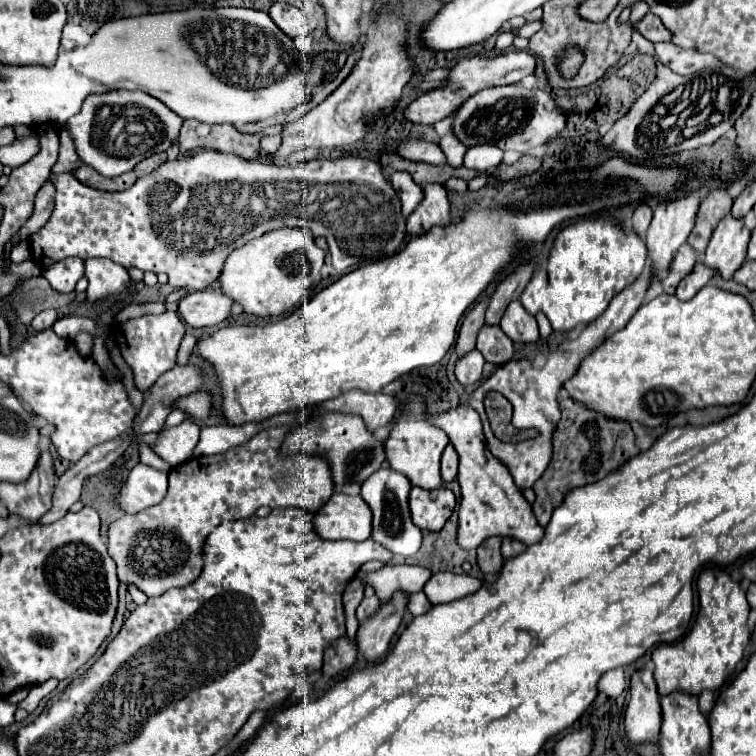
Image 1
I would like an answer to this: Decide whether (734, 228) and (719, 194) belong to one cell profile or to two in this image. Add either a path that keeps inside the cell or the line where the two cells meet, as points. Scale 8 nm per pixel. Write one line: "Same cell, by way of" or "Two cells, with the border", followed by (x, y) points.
Two cells, with the border (699, 258), (704, 254), (712, 233), (720, 224), (720, 221), (730, 214)

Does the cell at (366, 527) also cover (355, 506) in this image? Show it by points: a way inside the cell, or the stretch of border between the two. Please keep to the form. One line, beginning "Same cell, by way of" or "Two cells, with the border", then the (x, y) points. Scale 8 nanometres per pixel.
Same cell, by way of (363, 516)

